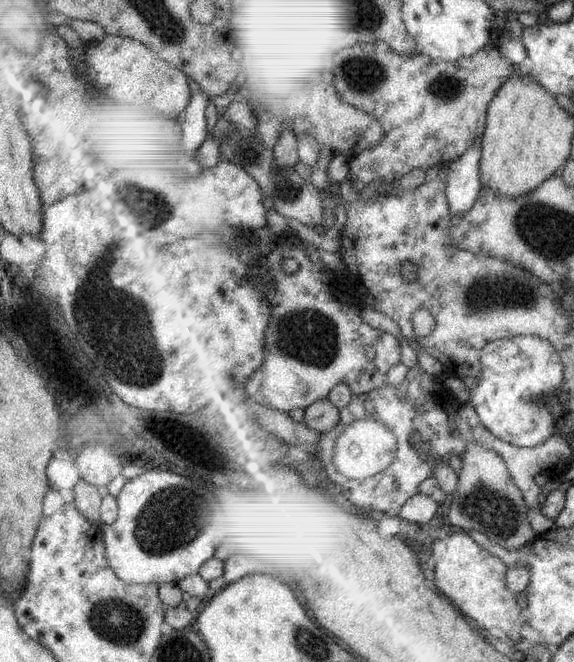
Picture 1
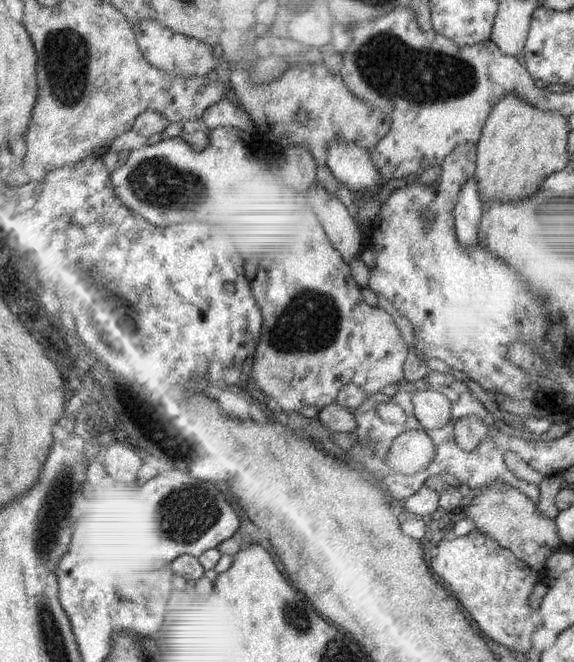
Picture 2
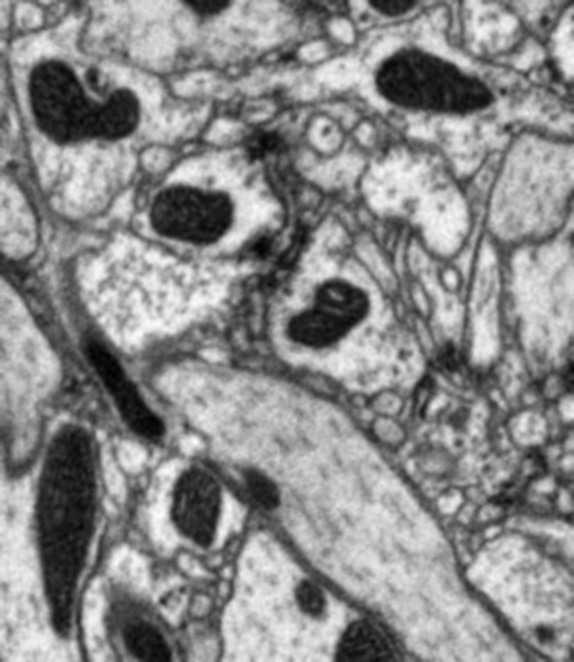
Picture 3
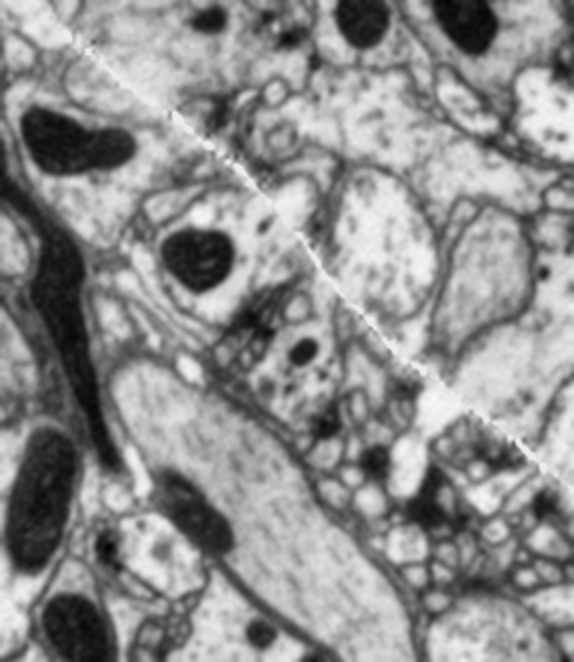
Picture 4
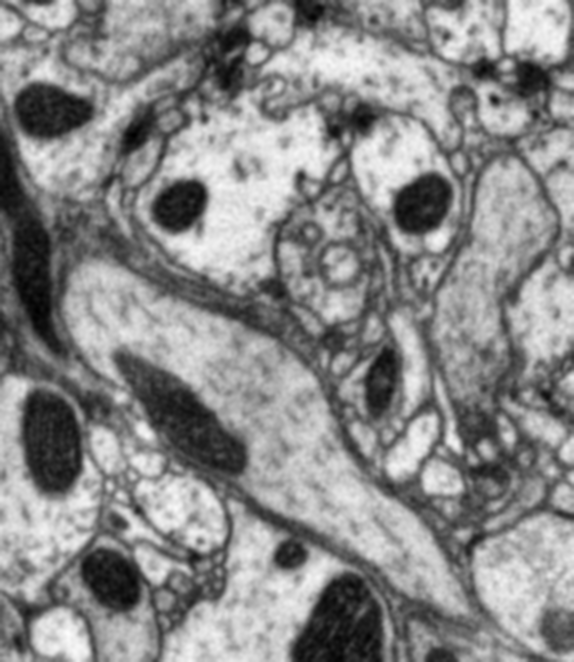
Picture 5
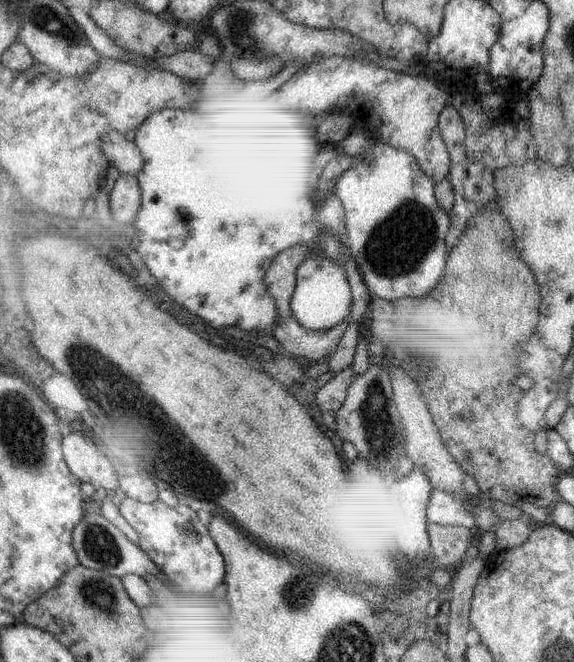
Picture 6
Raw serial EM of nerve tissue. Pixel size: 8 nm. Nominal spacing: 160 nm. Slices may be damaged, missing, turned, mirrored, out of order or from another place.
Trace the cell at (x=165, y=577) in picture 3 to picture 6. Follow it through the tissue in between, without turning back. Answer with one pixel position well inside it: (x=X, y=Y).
(x=25, y=650)

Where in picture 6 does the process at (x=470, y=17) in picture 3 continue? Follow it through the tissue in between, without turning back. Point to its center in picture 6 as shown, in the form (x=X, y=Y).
(x=470, y=27)

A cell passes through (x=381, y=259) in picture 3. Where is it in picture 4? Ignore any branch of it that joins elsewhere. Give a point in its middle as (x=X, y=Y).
(x=363, y=372)

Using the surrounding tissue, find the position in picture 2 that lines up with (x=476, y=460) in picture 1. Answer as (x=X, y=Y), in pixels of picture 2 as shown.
(x=488, y=461)

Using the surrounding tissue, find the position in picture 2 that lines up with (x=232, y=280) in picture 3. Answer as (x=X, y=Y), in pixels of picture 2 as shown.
(x=224, y=266)

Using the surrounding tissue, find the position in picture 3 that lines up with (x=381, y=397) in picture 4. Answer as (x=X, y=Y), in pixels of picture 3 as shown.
(x=425, y=343)

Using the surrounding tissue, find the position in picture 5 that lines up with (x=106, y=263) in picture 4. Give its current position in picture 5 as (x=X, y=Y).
(x=81, y=236)

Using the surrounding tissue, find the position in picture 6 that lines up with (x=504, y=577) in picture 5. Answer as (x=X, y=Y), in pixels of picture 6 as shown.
(x=495, y=599)

